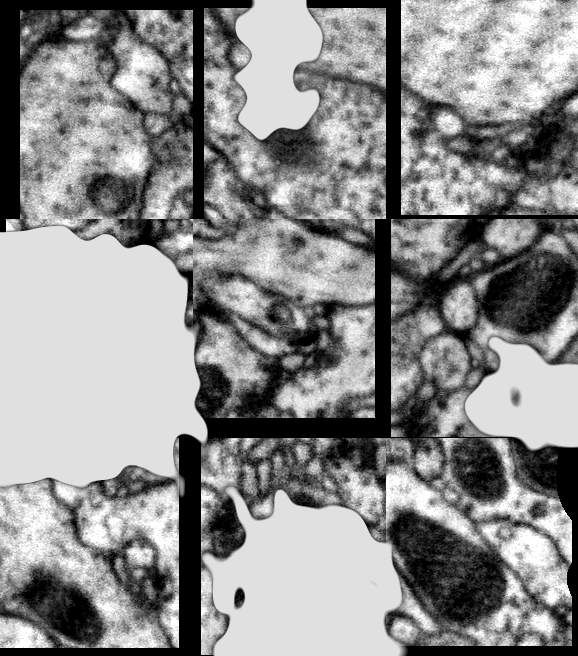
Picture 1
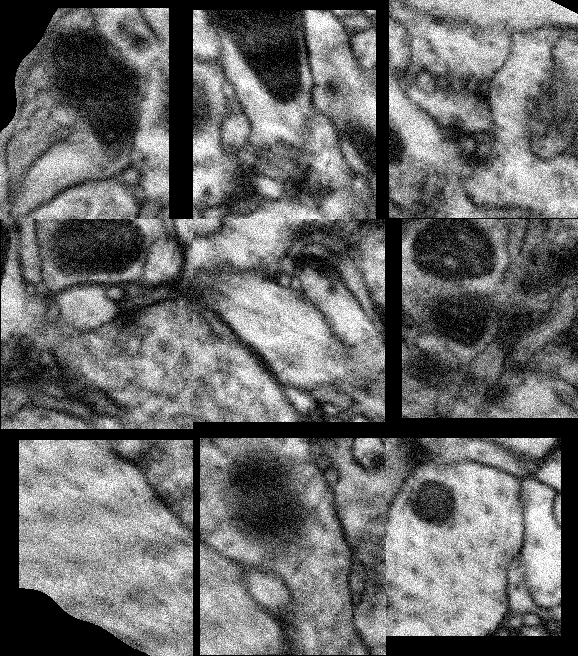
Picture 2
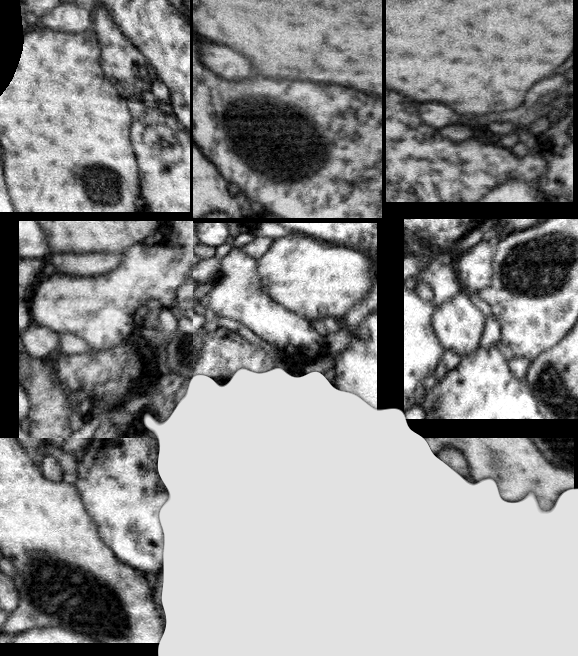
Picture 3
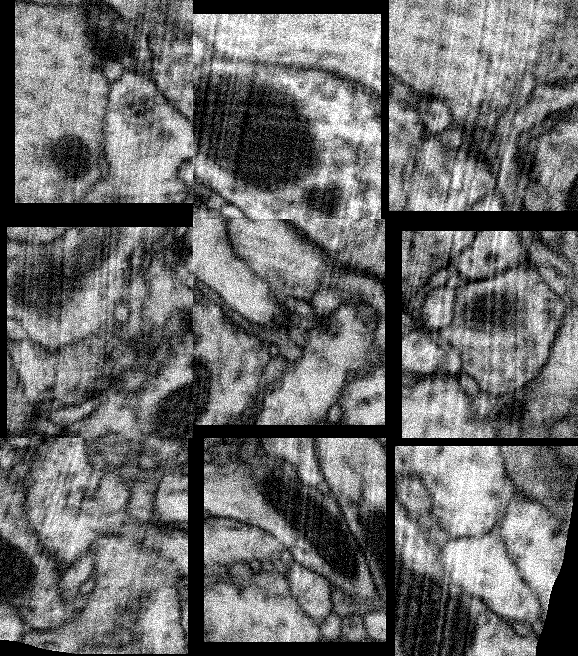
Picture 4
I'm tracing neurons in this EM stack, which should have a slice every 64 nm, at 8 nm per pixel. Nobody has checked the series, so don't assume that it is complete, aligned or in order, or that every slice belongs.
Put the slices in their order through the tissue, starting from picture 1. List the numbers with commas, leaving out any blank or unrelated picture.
1, 2, 3, 4

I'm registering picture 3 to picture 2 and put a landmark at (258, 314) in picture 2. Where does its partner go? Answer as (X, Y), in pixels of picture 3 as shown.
(339, 277)

